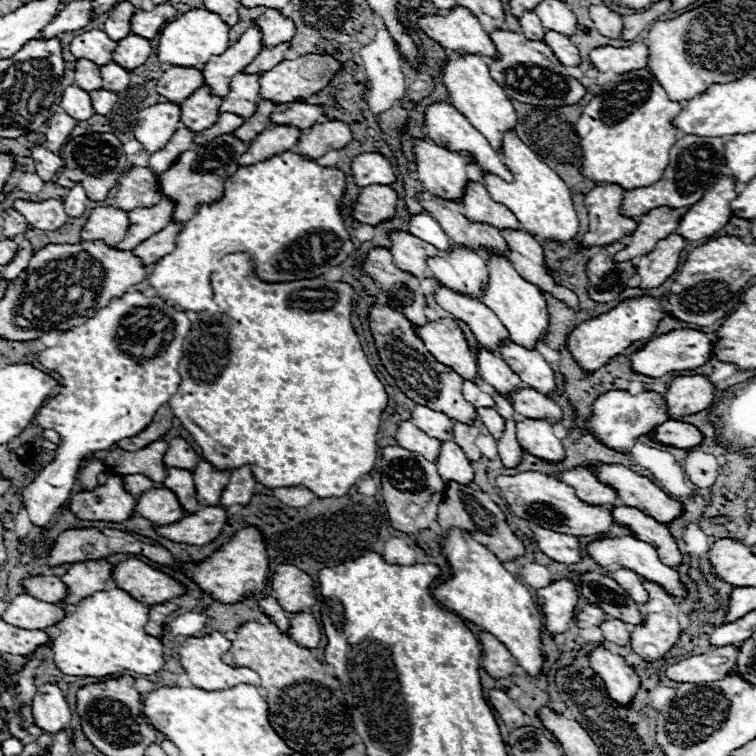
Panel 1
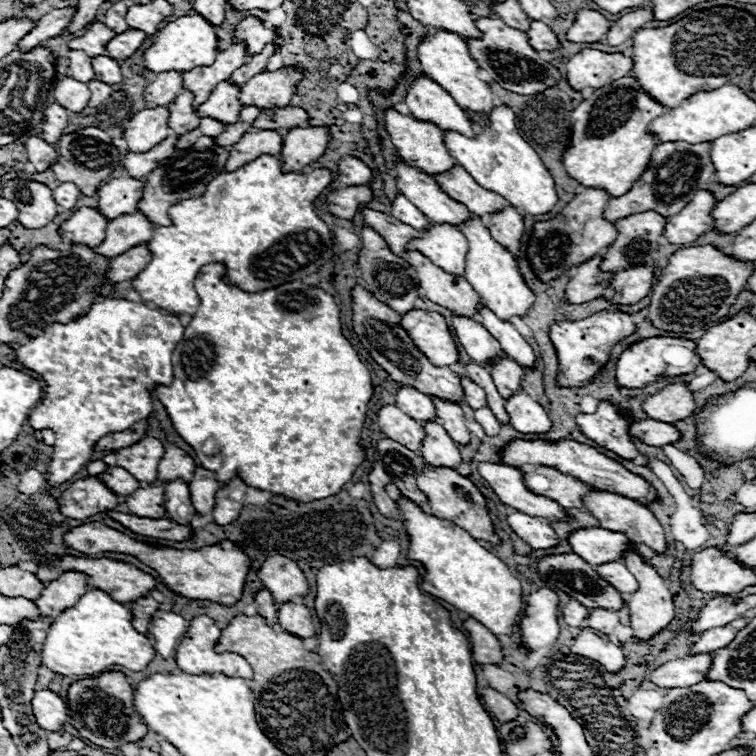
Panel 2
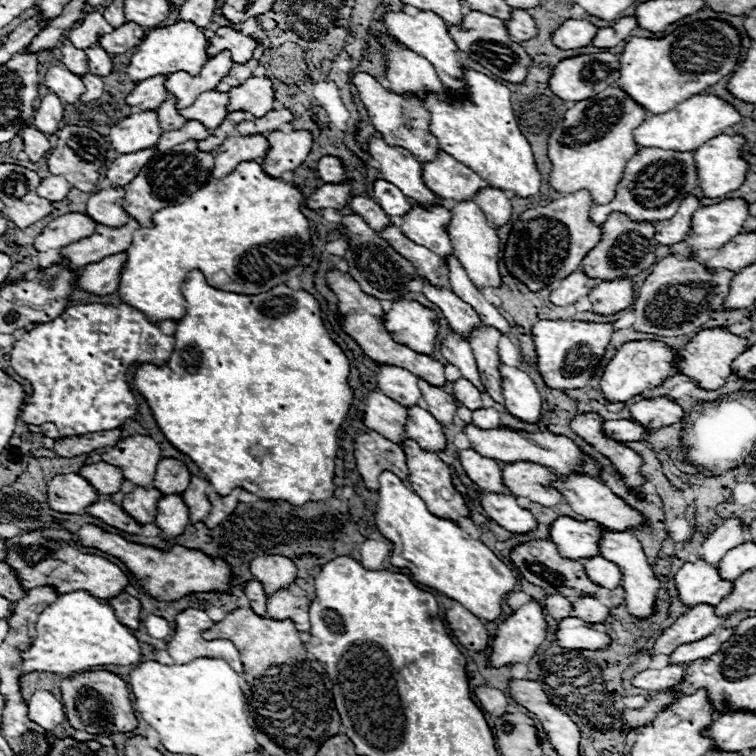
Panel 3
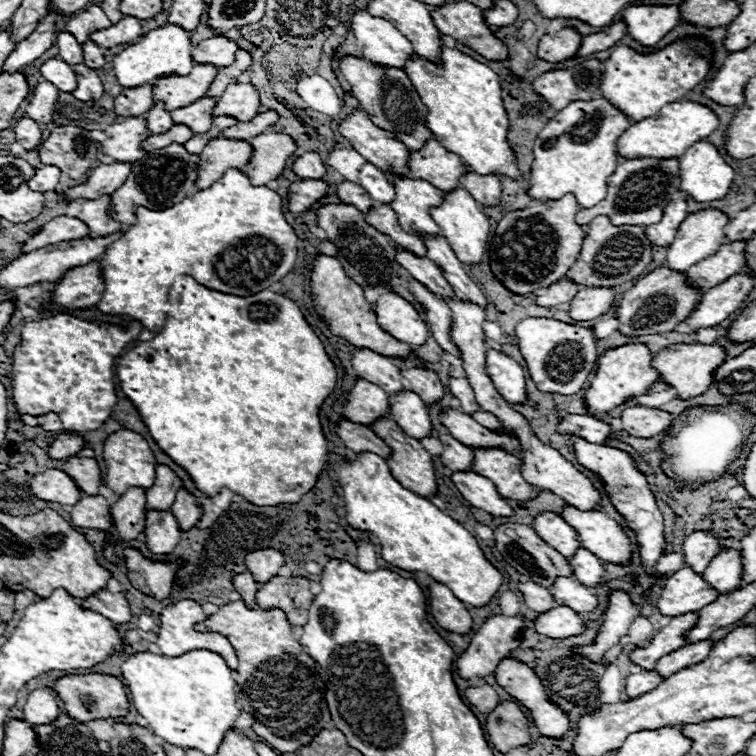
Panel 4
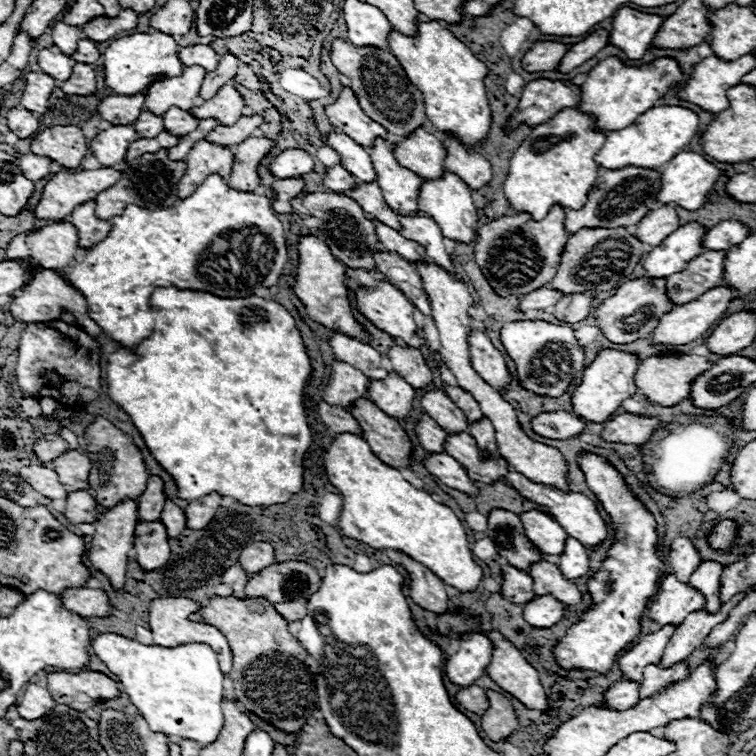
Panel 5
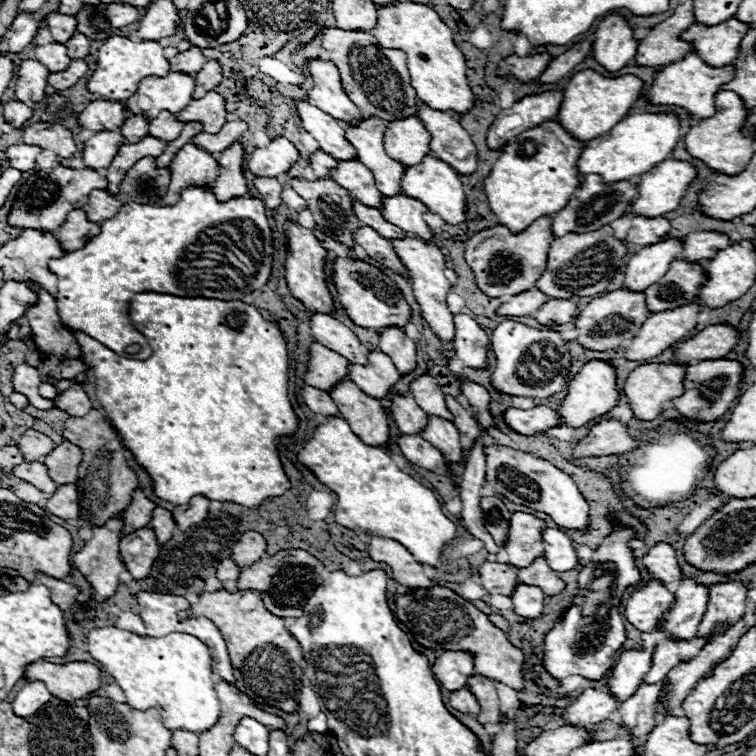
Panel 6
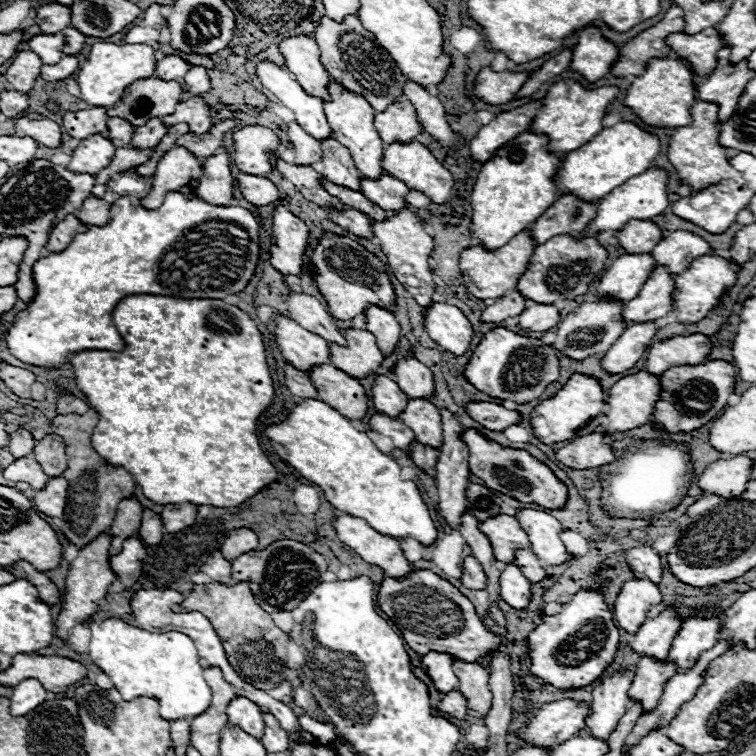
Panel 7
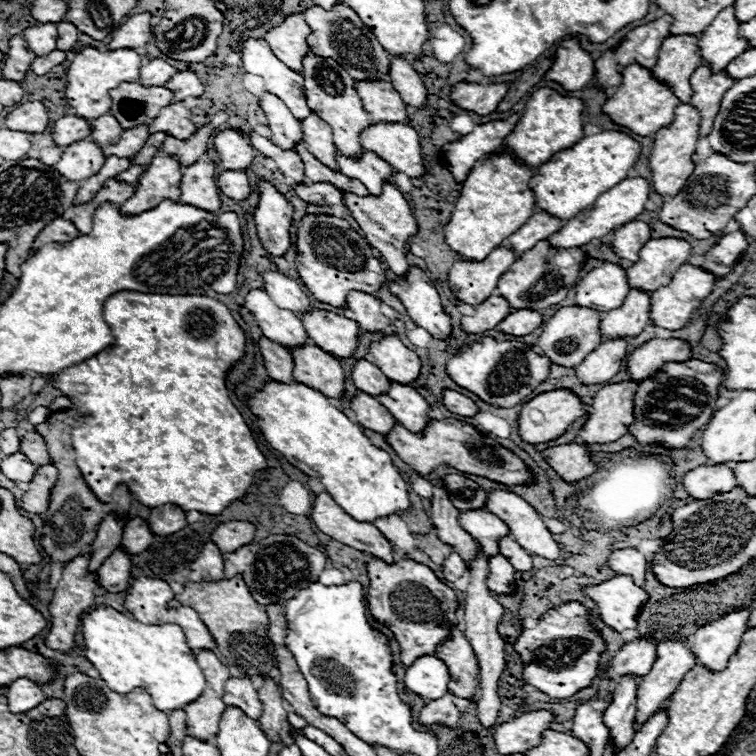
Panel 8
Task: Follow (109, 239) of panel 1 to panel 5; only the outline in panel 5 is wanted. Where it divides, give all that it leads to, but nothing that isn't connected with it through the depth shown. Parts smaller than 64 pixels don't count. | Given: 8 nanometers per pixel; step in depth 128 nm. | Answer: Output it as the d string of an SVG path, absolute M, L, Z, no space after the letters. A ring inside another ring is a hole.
M50 222L44 228L14 236L6 250L8 260L30 262L44 270L64 274L78 250L78 232L70 222Z

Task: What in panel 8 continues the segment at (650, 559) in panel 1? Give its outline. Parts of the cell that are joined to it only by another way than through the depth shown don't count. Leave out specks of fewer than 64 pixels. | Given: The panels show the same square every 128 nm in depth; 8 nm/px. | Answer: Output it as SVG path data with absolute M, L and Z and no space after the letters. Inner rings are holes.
M462 510L458 518L462 528L466 528L470 536L474 536L474 542L486 556L498 554L498 540L510 534L508 526L496 514L486 510Z

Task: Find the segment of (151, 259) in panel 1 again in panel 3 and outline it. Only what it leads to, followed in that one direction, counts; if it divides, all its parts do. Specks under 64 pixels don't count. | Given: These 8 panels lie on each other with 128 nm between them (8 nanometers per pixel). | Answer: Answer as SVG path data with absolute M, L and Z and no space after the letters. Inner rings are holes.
M114 254L114 256L106 256L106 260L86 264L78 272L76 288L96 296L106 296L116 292L124 262L126 262L126 254Z

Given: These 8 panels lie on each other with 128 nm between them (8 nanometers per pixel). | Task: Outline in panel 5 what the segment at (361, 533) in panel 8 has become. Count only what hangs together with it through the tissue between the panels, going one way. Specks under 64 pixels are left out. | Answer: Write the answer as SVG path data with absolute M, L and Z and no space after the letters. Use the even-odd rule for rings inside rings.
M400 552L402 558L402 566L408 572L408 594L410 598L436 614L444 614L448 608L448 594L444 588L444 582L430 572L426 566L422 566L420 562L416 562L414 558L406 556Z

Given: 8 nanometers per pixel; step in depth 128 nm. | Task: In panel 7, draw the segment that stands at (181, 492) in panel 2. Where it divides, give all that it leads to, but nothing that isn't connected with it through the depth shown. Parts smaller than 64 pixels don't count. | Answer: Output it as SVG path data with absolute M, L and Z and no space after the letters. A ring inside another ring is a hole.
M132 536L124 542L122 552L118 552L116 556L110 558L112 572L124 584L124 588L132 588L136 584L136 580L140 578L144 556L146 556L146 548L142 546L142 542L136 536Z

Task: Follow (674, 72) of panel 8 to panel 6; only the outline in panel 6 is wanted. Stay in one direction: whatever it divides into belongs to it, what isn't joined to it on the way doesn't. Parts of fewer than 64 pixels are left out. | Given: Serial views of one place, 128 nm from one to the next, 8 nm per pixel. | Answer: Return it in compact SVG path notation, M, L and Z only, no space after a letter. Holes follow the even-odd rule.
M730 18L716 26L692 24L686 32L682 32L682 40L690 42L694 46L694 52L704 62L722 68L734 60L736 46L748 30L750 28L746 24Z

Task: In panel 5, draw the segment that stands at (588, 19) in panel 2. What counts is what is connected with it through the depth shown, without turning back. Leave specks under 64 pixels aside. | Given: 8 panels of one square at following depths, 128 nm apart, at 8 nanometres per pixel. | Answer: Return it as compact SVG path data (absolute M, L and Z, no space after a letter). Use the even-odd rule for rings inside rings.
M536 42L524 56L522 56L522 68L528 72L544 72L554 70L562 56L568 52L564 44L558 42Z

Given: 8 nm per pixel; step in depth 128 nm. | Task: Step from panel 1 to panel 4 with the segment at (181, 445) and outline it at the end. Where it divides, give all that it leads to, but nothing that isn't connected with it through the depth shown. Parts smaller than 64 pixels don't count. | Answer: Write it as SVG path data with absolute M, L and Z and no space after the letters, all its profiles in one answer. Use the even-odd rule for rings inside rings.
M164 464L156 466L156 480L146 488L146 510L168 510L176 498L176 492L182 488L180 478Z

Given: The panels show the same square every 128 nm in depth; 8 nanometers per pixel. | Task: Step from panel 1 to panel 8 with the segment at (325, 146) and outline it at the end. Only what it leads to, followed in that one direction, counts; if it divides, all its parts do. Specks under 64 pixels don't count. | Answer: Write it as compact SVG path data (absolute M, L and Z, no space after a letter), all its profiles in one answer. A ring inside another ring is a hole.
M196 162L184 168L180 180L180 198L182 204L192 204L196 208L218 212L220 198L216 186L216 166L212 162Z

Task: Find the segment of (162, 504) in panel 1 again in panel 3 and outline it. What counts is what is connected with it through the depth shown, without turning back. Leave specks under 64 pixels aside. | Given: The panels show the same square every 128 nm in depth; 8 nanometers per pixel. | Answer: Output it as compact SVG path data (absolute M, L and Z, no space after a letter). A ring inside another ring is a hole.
M134 488L132 492L124 494L122 510L134 518L136 522L152 524L156 518L156 504L160 500L160 494L154 488Z

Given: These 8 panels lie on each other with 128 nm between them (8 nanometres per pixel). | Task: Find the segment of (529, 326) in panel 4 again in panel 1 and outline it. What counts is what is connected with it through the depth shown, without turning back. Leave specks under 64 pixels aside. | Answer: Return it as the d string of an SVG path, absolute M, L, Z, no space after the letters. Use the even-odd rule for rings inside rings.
M632 298L632 300L624 300L620 306L612 308L610 312L600 314L598 318L592 318L592 320L586 320L586 322L578 324L568 334L566 348L570 348L570 354L574 356L576 364L584 372L596 372L612 356L620 354L632 342L654 336L654 330L658 326L658 320L664 318L664 312L660 310L658 302L660 300L654 300L654 298Z

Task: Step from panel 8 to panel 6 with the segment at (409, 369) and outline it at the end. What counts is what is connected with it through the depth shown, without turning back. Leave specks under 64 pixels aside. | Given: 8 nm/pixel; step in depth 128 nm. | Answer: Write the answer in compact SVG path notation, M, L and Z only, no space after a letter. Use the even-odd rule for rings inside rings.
M420 374L410 382L410 394L414 396L414 400L418 402L418 406L426 412L426 414L436 414L444 420L450 420L452 414L446 408L444 402L444 392L440 388L440 384L436 382L436 378L428 376L428 374Z

